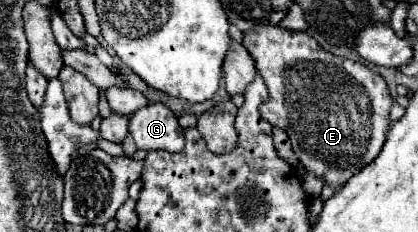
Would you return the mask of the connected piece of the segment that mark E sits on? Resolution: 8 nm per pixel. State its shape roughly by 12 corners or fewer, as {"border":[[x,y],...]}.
{"border":[[273,24],[243,32],[261,116],[335,188],[385,144],[391,96]]}

